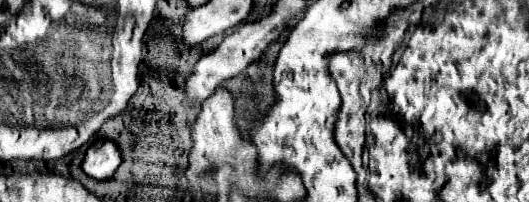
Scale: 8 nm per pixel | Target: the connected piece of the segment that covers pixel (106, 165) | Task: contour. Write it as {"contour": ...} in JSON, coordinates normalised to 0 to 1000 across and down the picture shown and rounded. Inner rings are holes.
{"contour":[[[183,683],[161,752],[153,842],[180,891],[202,891],[217,861],[217,842],[229,812],[229,762],[225,733],[202,693],[202,683]]]}

